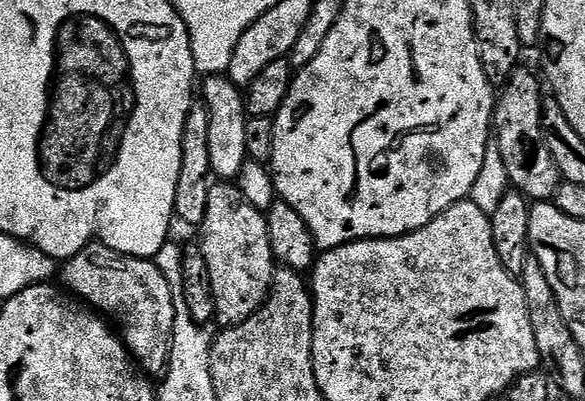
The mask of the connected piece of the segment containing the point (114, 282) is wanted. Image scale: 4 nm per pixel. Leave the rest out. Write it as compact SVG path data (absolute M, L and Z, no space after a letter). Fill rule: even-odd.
M95 241L65 260L60 275L61 271L65 290L71 296L113 321L116 327L118 322L120 338L139 368L150 377L165 376L166 366L170 364L170 346L174 343L176 309L174 294L157 262L122 255Z

